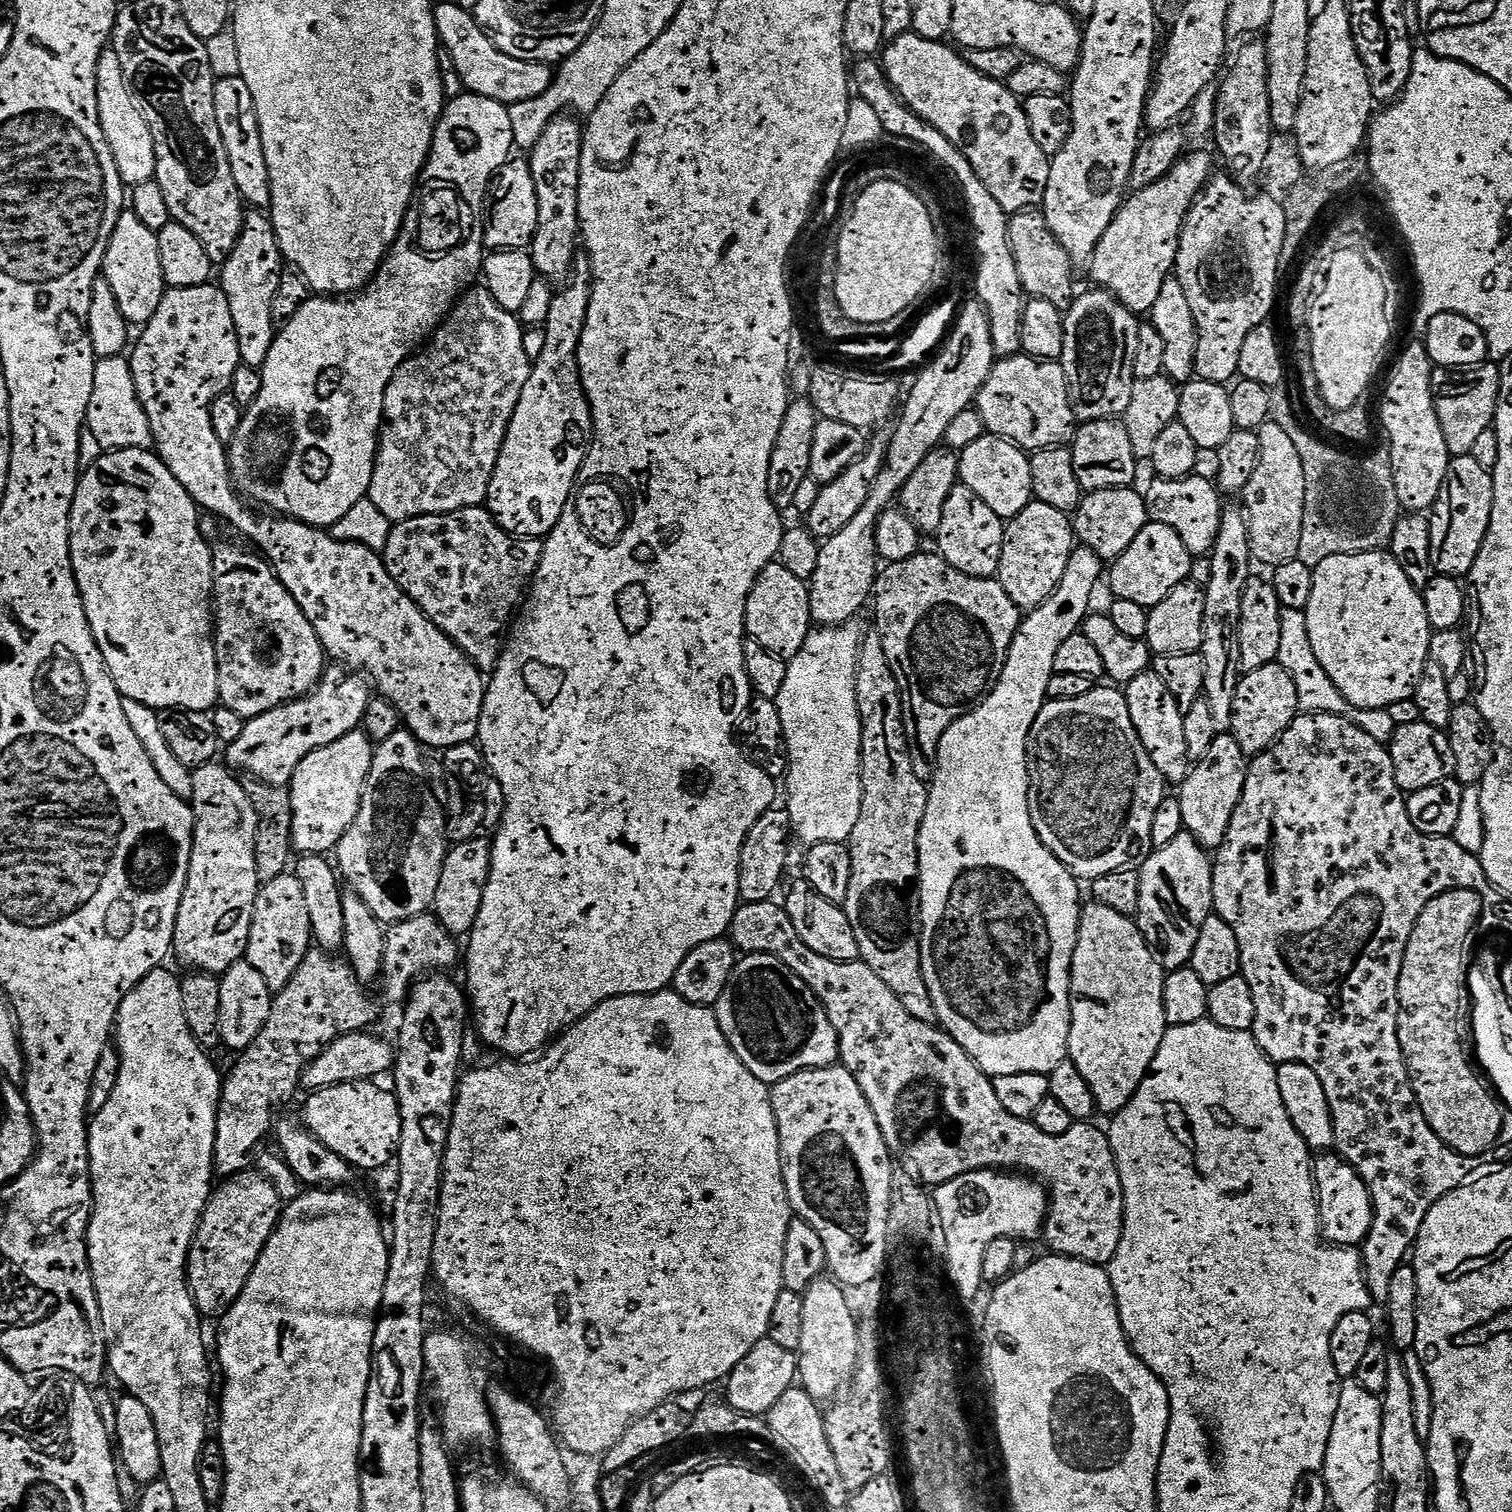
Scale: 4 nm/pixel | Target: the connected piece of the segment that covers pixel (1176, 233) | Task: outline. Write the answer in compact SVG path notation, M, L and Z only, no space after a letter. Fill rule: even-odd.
M1191 152L1185 155L1158 182L1133 191L1125 199L1123 207L1116 215L1114 222L1108 227L1102 242L1090 265L1090 273L1099 287L1112 292L1130 311L1137 314L1151 313L1152 307L1164 293L1164 285L1168 283L1176 266L1176 256L1180 253L1180 237L1184 235L1184 226L1188 223L1188 215L1200 193L1204 191L1214 175L1212 156L1208 152Z

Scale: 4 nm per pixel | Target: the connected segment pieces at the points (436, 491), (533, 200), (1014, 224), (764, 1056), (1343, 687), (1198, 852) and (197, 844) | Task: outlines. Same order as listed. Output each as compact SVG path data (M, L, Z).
M473 286L457 300L455 308L448 314L448 319L436 329L431 343L423 350L409 356L407 360L402 362L402 366L398 366L394 378L390 378L390 386L386 386L384 422L376 449L376 469L372 475L367 494L367 499L372 500L374 506L378 506L378 510L382 510L382 514L386 514L388 520L399 522L415 516L442 514L443 512L453 512L459 508L475 508L487 501L492 475L496 469L508 427L516 413L518 398L522 398L522 390L532 373L533 361L530 356L528 360L528 348L524 345L523 331L525 332L525 329L522 327L517 313L502 310L502 306L498 306L498 302L494 302L494 294L490 294L488 288Z
M509 159L500 169L490 188L490 211L484 225L484 247L488 250L524 250L538 230L538 190L527 159Z
M1043 211L1015 213L1008 221L1008 230L1025 293L1033 300L1054 302L1054 306L1062 310L1071 308L1078 292L1076 280L1072 277L1074 265L1066 250L1062 250L1058 238L1050 230Z
M750 952L737 959L714 1011L726 1042L759 1080L775 1082L807 1068L830 1068L840 1059L836 1031L814 990L768 952Z
M1381 550L1379 552L1338 554L1337 556L1331 556L1319 561L1314 568L1314 594L1310 594L1310 602L1303 613L1308 623L1308 636L1311 638L1311 646L1315 652L1315 657L1318 658L1322 668L1326 670L1330 680L1338 686L1341 694L1352 704L1353 709L1388 709L1394 703L1411 701L1415 697L1416 688L1420 685L1420 678L1424 675L1424 670L1430 663L1434 629L1428 620L1428 608L1424 605L1421 589L1412 583L1412 580L1406 574L1406 570L1397 562L1395 556Z
M1187 830L1178 834L1174 842L1155 849L1152 855L1139 865L1140 911L1134 919L1140 925L1140 932L1156 953L1165 970L1191 965L1194 946L1198 946L1198 934L1208 916L1213 915L1212 907L1212 865L1213 857Z
M220 762L204 764L192 772L190 803L196 825L192 839L188 881L186 890L182 894L182 902L178 906L178 918L174 926L172 952L188 967L188 970L222 974L230 966L241 963L248 951L254 902L256 895L260 893L261 885L256 869L258 814L246 794L241 777Z

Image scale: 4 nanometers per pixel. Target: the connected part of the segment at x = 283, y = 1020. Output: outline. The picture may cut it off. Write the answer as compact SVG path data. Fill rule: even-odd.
M310 950L306 958L302 958L302 966L294 970L290 982L281 992L275 993L270 1018L266 1018L266 1026L262 1026L262 1034L250 1042L250 1046L235 1057L233 1066L222 1080L220 1105L216 1119L214 1136L214 1154L216 1155L215 1175L220 1178L236 1176L245 1171L244 1159L263 1142L269 1139L277 1119L276 1111L291 1098L300 1088L300 1075L306 1066L326 1046L330 1046L338 1038L351 1032L363 1032L371 1029L376 1020L376 1004L367 996L365 985L354 974L351 964L339 955L329 954L323 950Z

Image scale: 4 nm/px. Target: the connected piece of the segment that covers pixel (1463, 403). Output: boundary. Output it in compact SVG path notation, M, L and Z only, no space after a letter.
M1488 362L1479 369L1480 377L1475 380L1470 374L1464 374L1457 388L1439 389L1435 397L1436 413L1440 419L1440 425L1446 438L1449 457L1471 456L1475 450L1475 444L1480 439L1489 435L1490 429L1496 423L1496 411L1500 405L1500 387L1502 381L1501 369L1497 365Z

